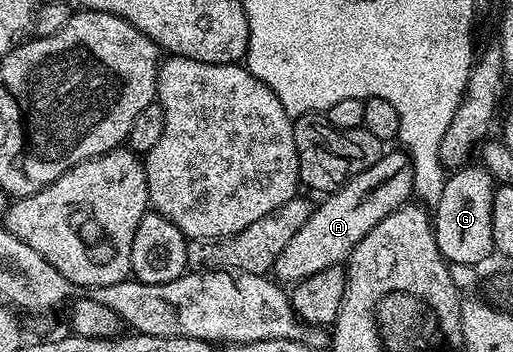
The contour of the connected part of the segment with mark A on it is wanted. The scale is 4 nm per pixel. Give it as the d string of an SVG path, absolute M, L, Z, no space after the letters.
M396 150L390 155L389 152L382 154L371 169L363 169L363 173L348 179L342 187L326 194L321 204L314 206L311 217L307 217L307 225L287 241L287 249L277 258L275 275L282 284L296 285L323 269L344 264L355 245L359 245L383 217L410 202L414 194L413 163L404 150Z

